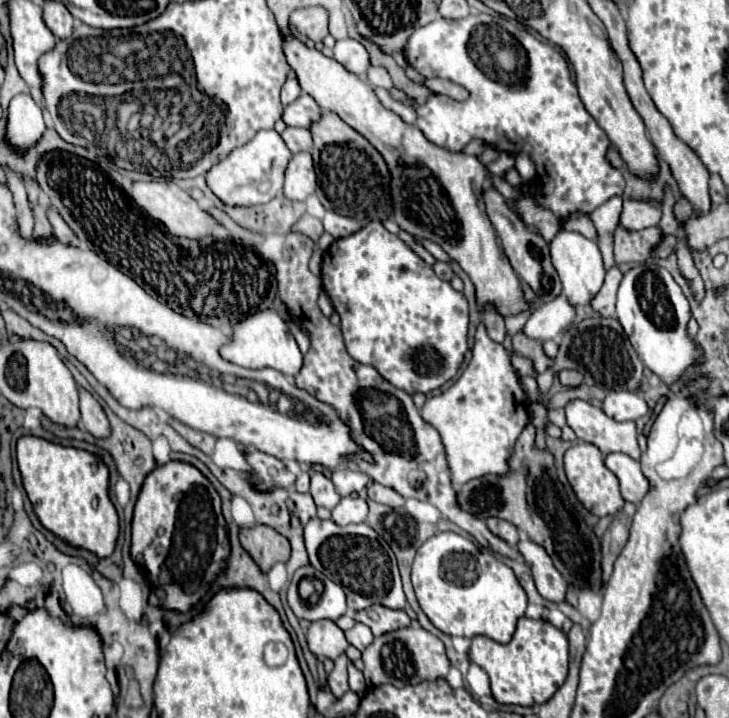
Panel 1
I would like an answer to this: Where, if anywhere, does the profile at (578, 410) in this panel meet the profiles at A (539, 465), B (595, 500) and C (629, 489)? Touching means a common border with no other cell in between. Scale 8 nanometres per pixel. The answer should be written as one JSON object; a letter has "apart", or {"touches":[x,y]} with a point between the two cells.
{"A":"apart","B":{"touches":[592,444]},"C":{"touches":[624,454]}}

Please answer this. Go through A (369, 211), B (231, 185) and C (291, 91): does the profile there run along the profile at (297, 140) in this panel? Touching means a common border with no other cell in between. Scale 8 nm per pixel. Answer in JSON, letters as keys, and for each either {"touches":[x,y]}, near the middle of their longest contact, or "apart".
{"A":{"touches":[312,139]},"B":{"touches":[286,144]},"C":"apart"}

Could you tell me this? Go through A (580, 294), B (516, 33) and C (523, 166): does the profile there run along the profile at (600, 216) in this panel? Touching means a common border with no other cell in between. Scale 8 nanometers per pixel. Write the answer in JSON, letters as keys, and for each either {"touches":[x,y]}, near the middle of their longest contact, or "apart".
{"A":{"touches":[601,256]},"B":{"touches":[604,202]},"C":"apart"}

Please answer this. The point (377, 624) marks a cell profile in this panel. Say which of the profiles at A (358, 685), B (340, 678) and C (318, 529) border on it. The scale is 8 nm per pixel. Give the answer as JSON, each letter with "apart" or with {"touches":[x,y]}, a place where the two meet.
{"A":"apart","B":"apart","C":{"touches":[379,605]}}

